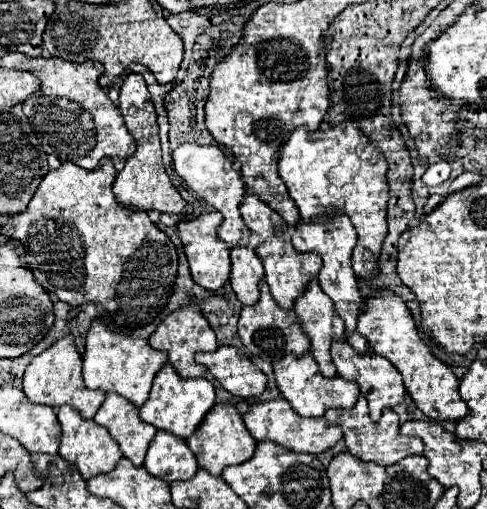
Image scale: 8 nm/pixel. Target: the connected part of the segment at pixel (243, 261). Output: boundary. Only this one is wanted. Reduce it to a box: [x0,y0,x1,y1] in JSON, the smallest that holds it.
[230,247,264,305]

